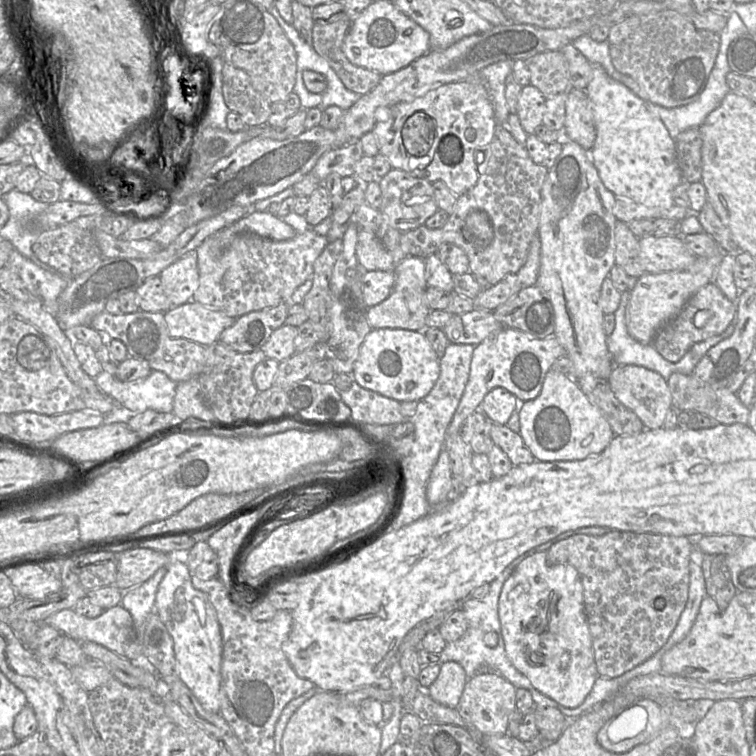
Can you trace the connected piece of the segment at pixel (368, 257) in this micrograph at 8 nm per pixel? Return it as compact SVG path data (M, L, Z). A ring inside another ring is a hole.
M359 229L356 244L358 266L364 271L393 271L392 255L385 249L374 233Z

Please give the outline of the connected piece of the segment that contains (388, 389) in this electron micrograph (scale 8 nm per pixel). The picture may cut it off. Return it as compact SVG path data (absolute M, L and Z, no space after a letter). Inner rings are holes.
M371 329L360 346L352 374L361 387L385 397L398 402L420 401L439 377L439 358L422 331Z

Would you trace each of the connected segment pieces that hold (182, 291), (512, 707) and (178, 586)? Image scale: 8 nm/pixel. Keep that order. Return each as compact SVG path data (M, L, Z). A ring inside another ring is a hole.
M196 250L189 251L165 268L159 275L170 309L192 300L199 286Z
M497 672L477 673L466 682L457 710L462 718L480 734L506 734L509 718L516 710L516 689L512 683Z
M172 558L161 580L155 599L155 612L173 639L179 679L189 688L202 707L220 713L220 688L223 641L217 613L209 597L194 588L182 558Z

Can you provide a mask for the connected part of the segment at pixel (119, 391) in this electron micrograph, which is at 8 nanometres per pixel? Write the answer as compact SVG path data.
M102 370L94 379L102 393L133 413L146 410L171 413L173 410L177 383L161 371L152 370L144 378L122 382Z

